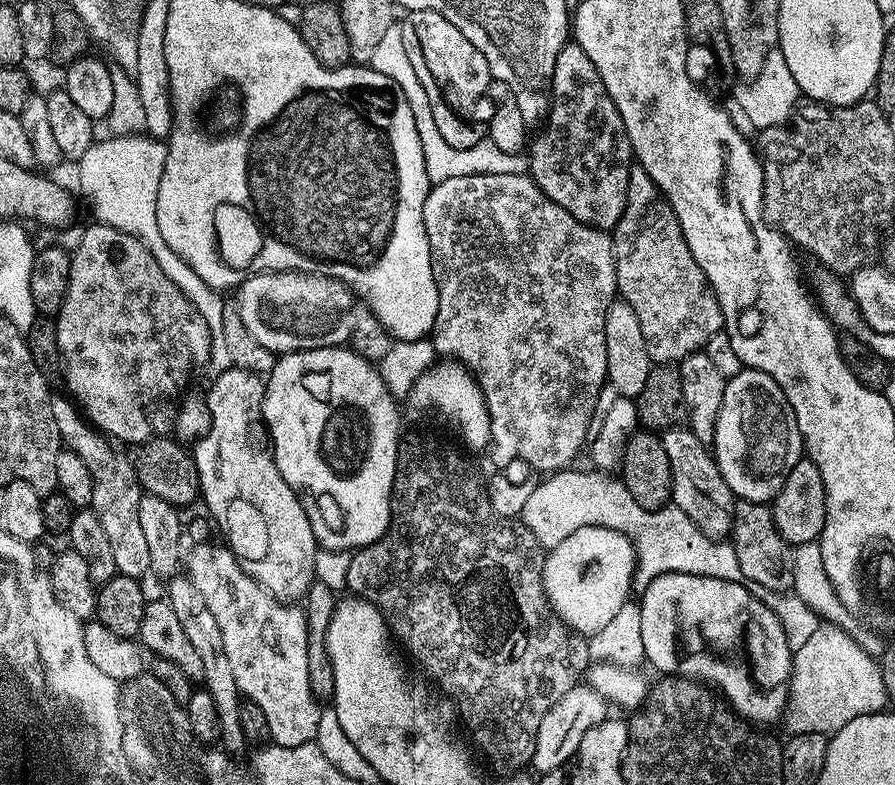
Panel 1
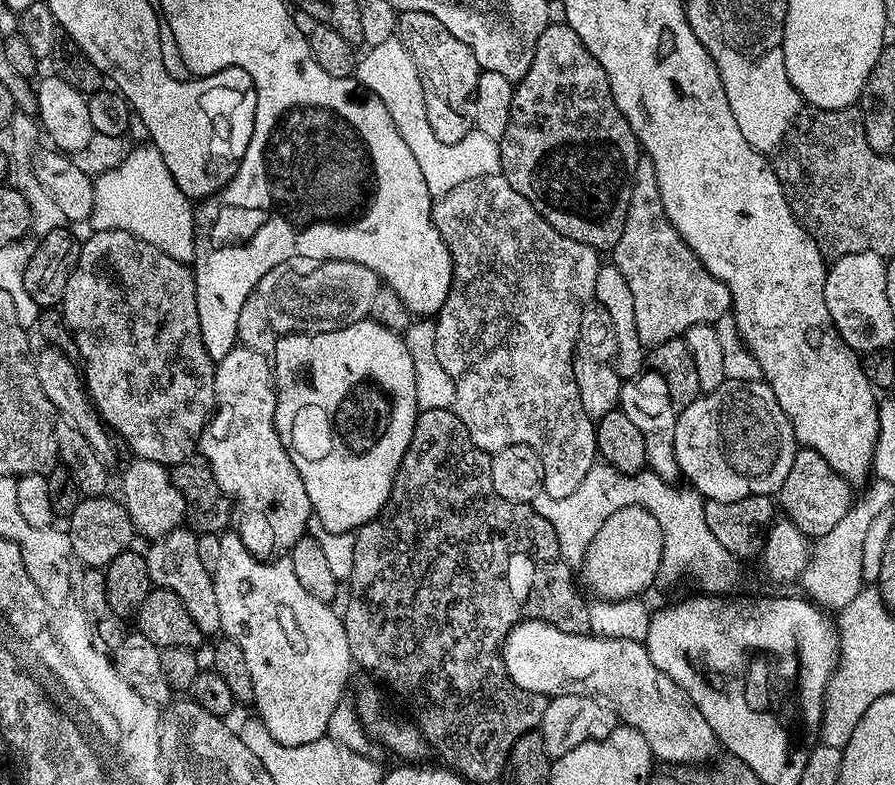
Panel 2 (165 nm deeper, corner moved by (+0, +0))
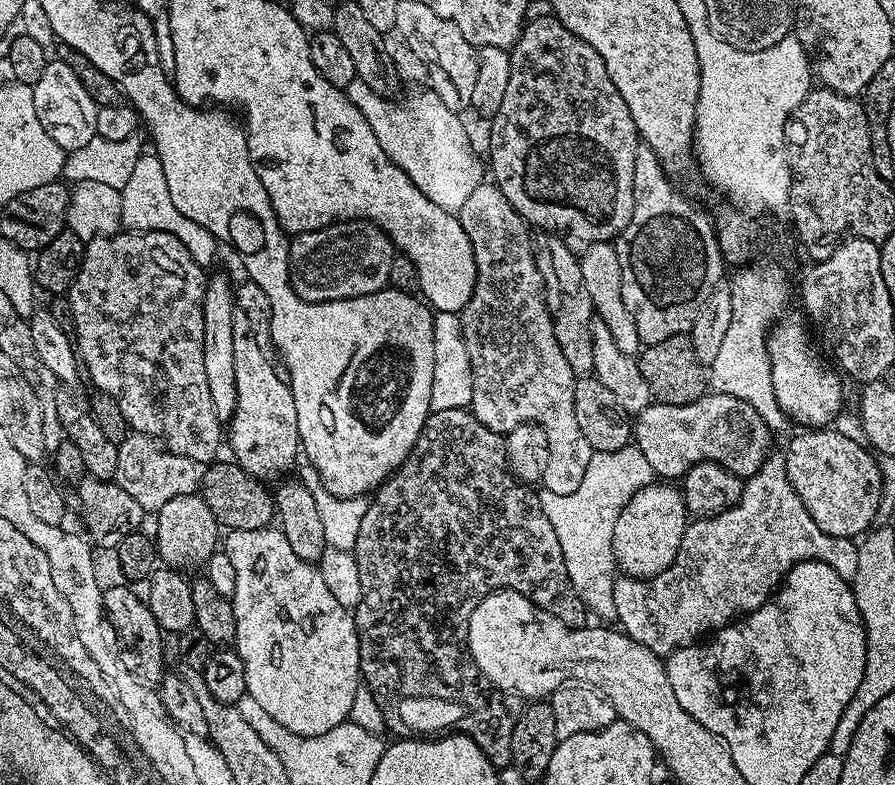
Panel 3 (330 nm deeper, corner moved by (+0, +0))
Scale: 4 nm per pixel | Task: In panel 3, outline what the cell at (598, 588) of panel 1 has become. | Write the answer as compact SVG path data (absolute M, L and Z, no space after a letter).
M653 482L644 488L639 488L626 502L622 514L618 514L618 522L614 522L614 538L610 551L616 559L616 567L625 576L632 576L635 580L649 580L662 574L674 562L678 550L682 546L684 531L690 523L690 513L684 504L684 493L679 487L668 482Z

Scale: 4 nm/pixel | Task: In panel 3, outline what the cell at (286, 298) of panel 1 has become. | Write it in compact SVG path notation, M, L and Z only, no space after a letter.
M343 220L341 224L331 224L318 230L302 232L291 237L288 245L288 280L301 300L310 302L334 302L346 298L358 298L374 294L388 284L390 262L394 255L394 245L380 227L368 220Z

